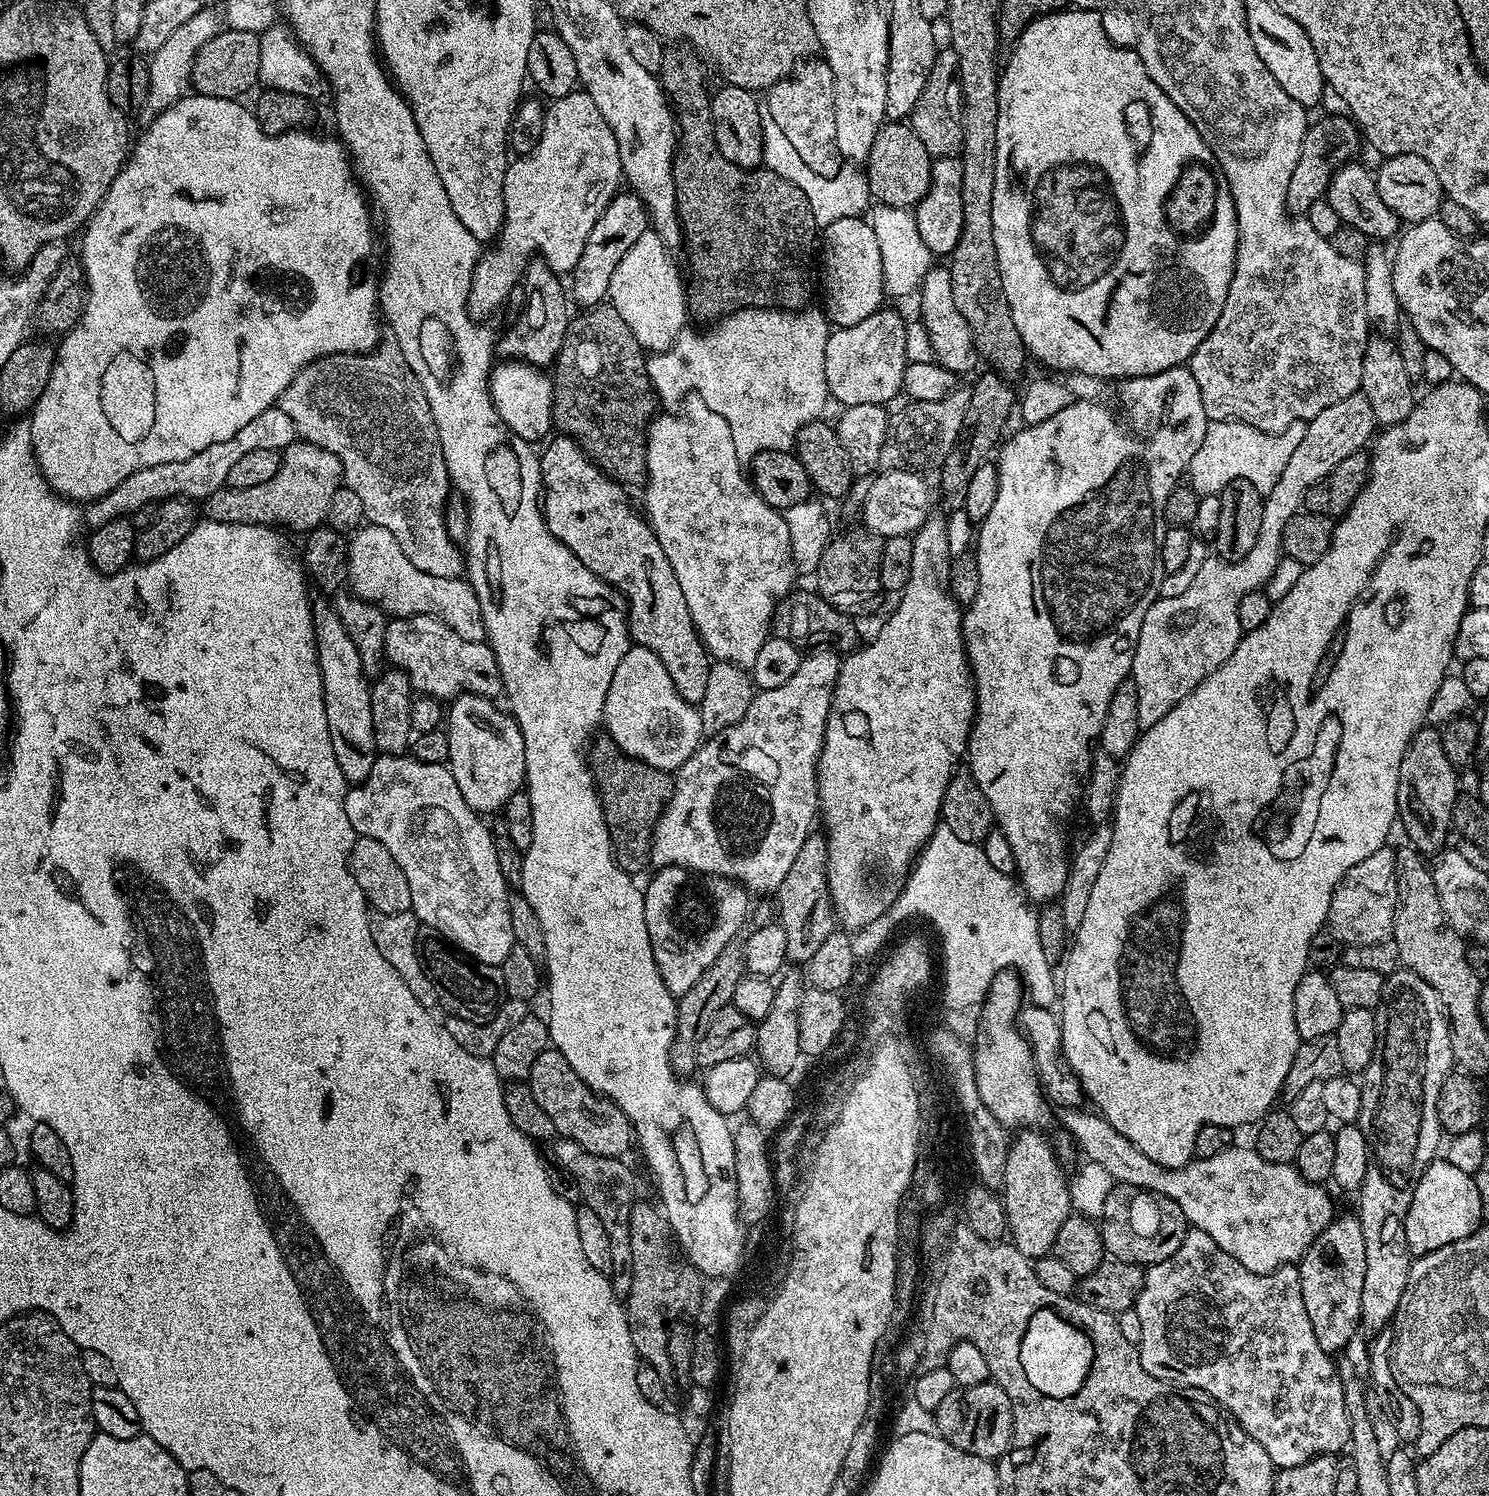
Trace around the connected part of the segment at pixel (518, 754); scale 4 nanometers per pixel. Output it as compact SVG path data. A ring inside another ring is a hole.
M466 692L455 697L446 712L446 731L450 738L447 767L452 770L454 782L458 782L458 790L462 790L462 798L466 798L477 814L499 813L504 803L521 791L526 780L524 763L529 753L516 717L492 704L495 703L487 696Z

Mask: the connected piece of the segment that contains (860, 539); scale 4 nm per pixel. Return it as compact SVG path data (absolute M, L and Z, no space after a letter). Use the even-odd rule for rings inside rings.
M844 532L833 535L825 547L821 561L814 573L815 591L830 606L839 612L851 613L852 608L860 608L875 598L880 587L880 559L884 540L874 532Z

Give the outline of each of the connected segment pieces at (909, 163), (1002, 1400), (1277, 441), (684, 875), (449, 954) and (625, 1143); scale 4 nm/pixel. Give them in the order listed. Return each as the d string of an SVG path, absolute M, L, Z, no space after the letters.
M887 121L882 124L871 146L864 168L871 199L895 208L915 209L931 186L933 159L911 125Z
M994 1382L955 1388L946 1394L945 1400L936 1408L935 1429L944 1440L963 1452L974 1454L983 1460L999 1461L1012 1446L1014 1434L1014 1405L1011 1398Z
M1302 420L1292 423L1287 431L1280 433L1260 431L1245 423L1209 421L1202 444L1186 469L1189 487L1200 497L1214 496L1219 495L1230 482L1248 480L1254 482L1261 495L1268 495L1282 476L1286 463L1290 462L1295 447L1302 442L1306 428L1307 423Z
M661 868L657 876L643 889L646 910L646 930L650 934L650 946L654 950L654 962L658 962L658 974L666 982L666 990L677 998L684 996L702 974L717 967L716 959L728 948L728 943L741 935L740 927L748 916L749 893L734 880L724 880L721 876L693 874L686 868Z
M421 935L418 940L420 961L424 964L424 972L430 982L434 982L439 1007L444 1007L448 1016L467 1020L483 1022L493 1016L506 999L502 968L495 964L478 962L445 936L427 935Z
M553 1047L538 1054L538 1059L530 1070L527 1084L534 1094L538 1106L546 1110L546 1118L554 1122L556 1136L565 1140L578 1142L582 1150L590 1150L590 1154L599 1156L623 1157L628 1147L633 1147L634 1133L632 1123L622 1114L622 1110L614 1102L604 1096L590 1091L586 1082L574 1074L570 1062L562 1058L562 1054Z

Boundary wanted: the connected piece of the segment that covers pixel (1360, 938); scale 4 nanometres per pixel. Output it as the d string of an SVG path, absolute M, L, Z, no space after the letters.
M1385 846L1374 850L1370 858L1362 858L1358 866L1354 866L1338 882L1334 894L1330 898L1328 911L1327 931L1332 931L1336 940L1341 940L1341 945L1370 946L1371 943L1382 943L1391 934L1394 918L1398 911L1398 894L1396 896L1396 856L1391 852L1391 847Z

